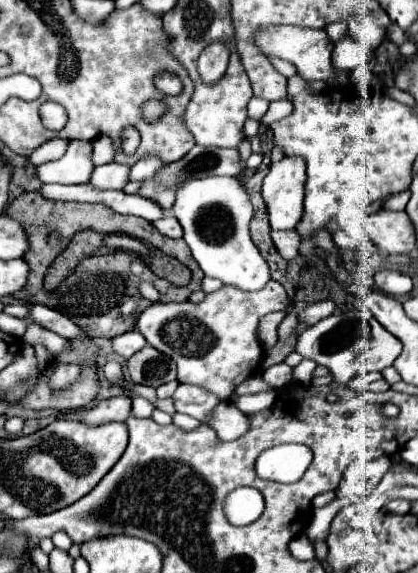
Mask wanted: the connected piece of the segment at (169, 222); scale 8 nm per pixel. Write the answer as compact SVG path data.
M173 215L155 221L153 227L157 227L159 233L163 233L163 235L167 235L167 237L171 237L171 239L181 239L181 237L183 237L183 227L179 225L179 221L177 221Z

